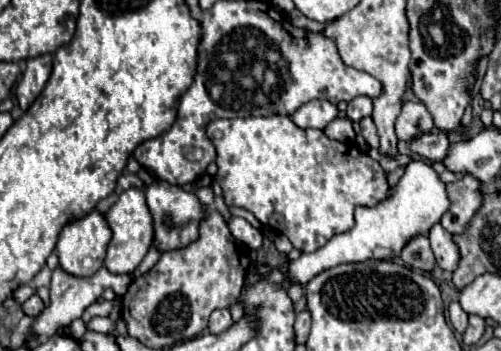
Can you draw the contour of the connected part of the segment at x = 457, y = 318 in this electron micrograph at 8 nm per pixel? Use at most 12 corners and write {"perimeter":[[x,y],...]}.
{"perimeter":[[458,302],[450,304],[450,322],[454,330],[464,334],[468,314]]}

